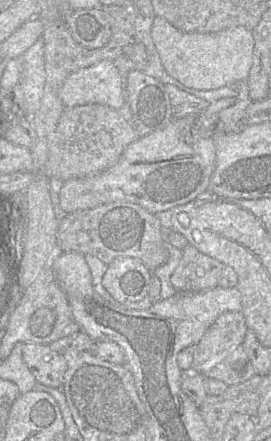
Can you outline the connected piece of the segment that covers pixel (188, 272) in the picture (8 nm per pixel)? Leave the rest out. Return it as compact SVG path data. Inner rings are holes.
M187 244L170 281L177 292L196 293L218 286L224 265Z

